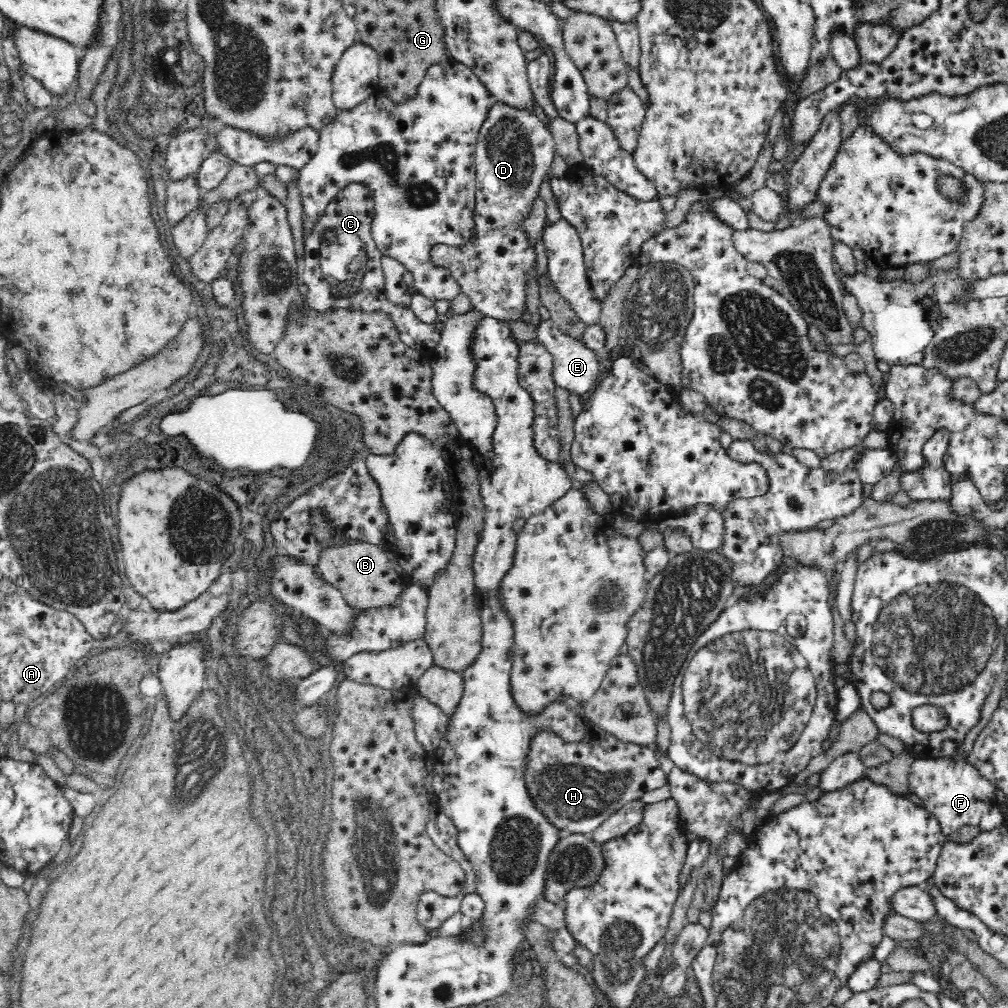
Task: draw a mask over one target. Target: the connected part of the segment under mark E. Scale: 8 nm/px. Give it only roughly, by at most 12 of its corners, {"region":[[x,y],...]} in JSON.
{"region":[[552,320],[539,324],[556,385],[583,397],[595,390],[600,360],[582,338]]}

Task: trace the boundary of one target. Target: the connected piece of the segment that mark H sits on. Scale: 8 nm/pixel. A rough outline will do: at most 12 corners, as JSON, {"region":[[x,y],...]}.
{"region":[[594,725],[533,738],[528,789],[592,834],[667,784],[657,749]]}

